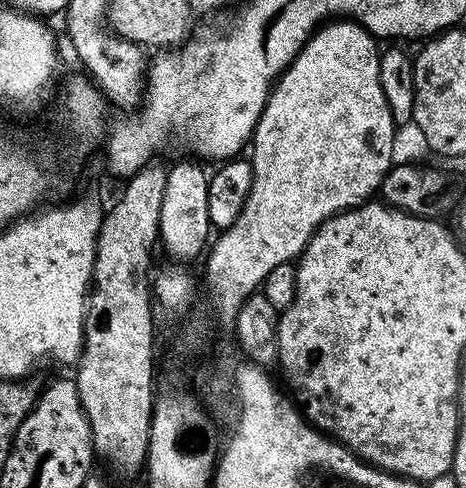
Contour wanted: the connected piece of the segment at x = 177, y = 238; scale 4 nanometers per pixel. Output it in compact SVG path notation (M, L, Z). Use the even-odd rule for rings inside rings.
M171 163L167 169L167 180L165 181L165 197L161 197L161 221L159 222L159 243L169 254L172 260L183 261L179 259L195 259L204 254L209 240L213 235L213 228L209 221L209 185L207 184L209 175L205 170L198 167L195 163Z

